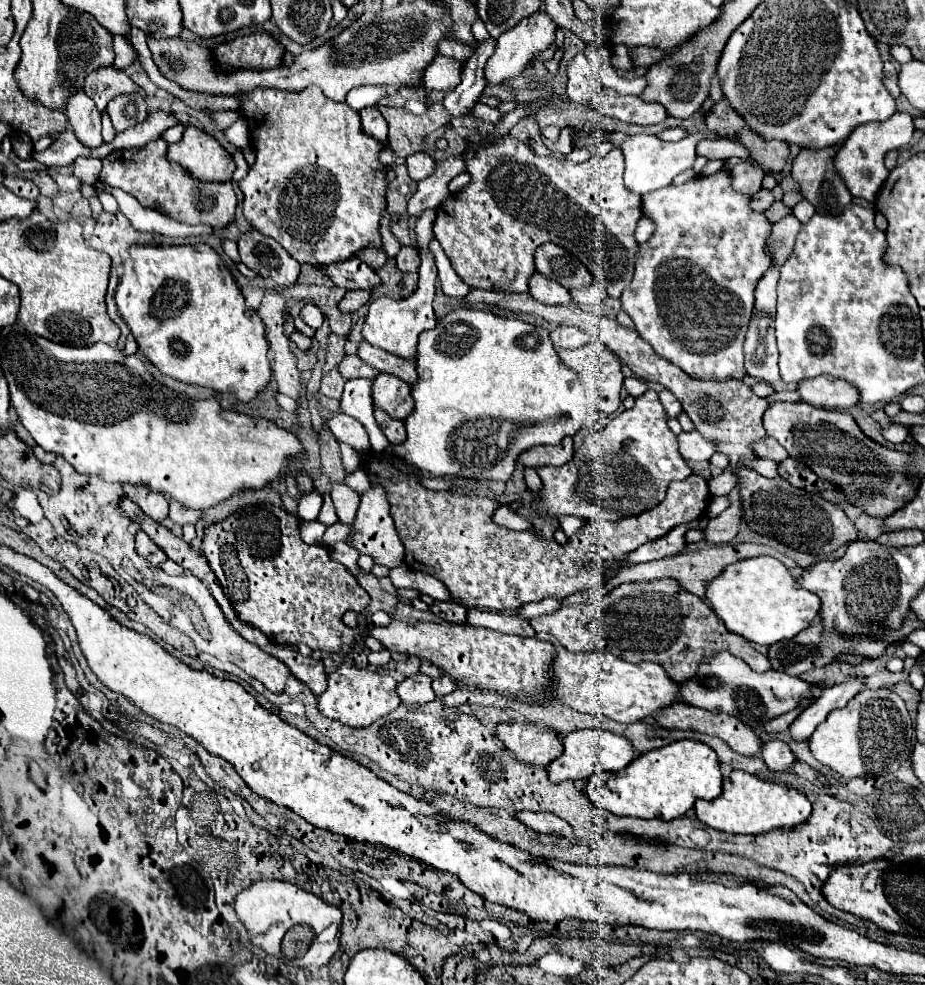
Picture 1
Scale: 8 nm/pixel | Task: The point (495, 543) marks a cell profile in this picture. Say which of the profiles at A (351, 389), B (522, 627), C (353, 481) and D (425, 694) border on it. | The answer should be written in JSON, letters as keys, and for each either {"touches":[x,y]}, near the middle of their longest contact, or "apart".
{"A":{"touches":[376,451]},"B":{"touches":[489,609]},"C":{"touches":[366,474]},"D":"apart"}

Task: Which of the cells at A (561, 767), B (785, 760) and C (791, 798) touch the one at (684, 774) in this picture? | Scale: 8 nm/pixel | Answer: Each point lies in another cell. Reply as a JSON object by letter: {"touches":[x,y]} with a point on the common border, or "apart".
{"A":{"touches":[615,770]},"B":"apart","C":{"touches":[713,798]}}

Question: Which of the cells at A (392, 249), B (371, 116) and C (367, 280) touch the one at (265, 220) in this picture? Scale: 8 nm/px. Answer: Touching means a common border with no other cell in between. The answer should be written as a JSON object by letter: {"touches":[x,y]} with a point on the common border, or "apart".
{"A":{"touches":[379,228]},"B":{"touches":[368,133]},"C":{"touches":[338,261]}}

